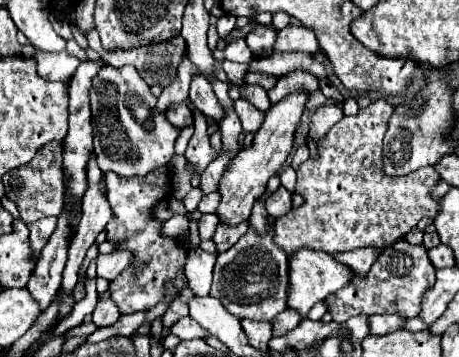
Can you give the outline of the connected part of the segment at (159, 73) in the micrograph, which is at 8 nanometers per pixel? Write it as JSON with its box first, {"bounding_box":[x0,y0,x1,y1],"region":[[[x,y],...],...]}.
{"bounding_box":[87,29,185,87],"region":[[[95,29],[87,31],[87,41],[89,47],[95,49],[107,65],[111,67],[133,65],[149,85],[161,85],[161,87],[169,85],[169,81],[177,77],[177,65],[185,59],[183,37],[173,37],[173,41],[161,41],[157,45],[145,45],[117,53],[107,53],[101,49],[99,33]]]}

